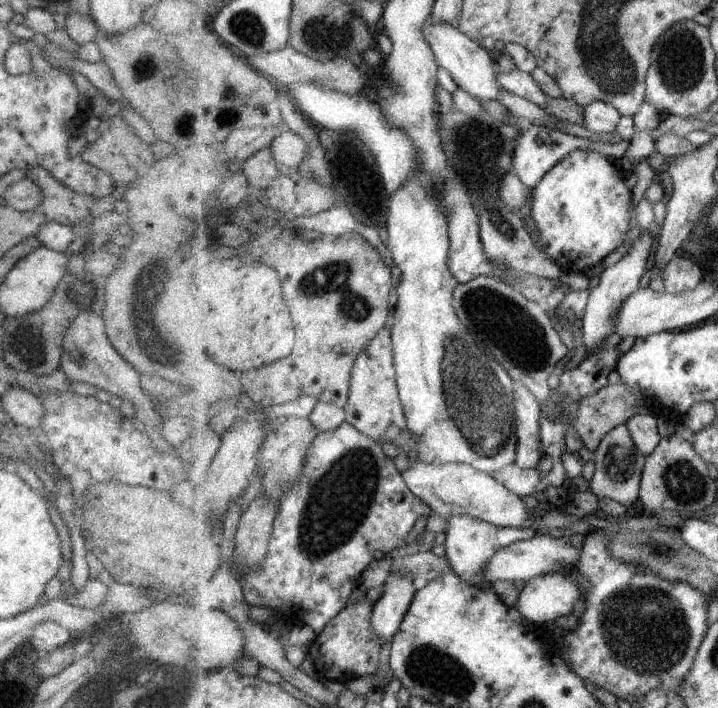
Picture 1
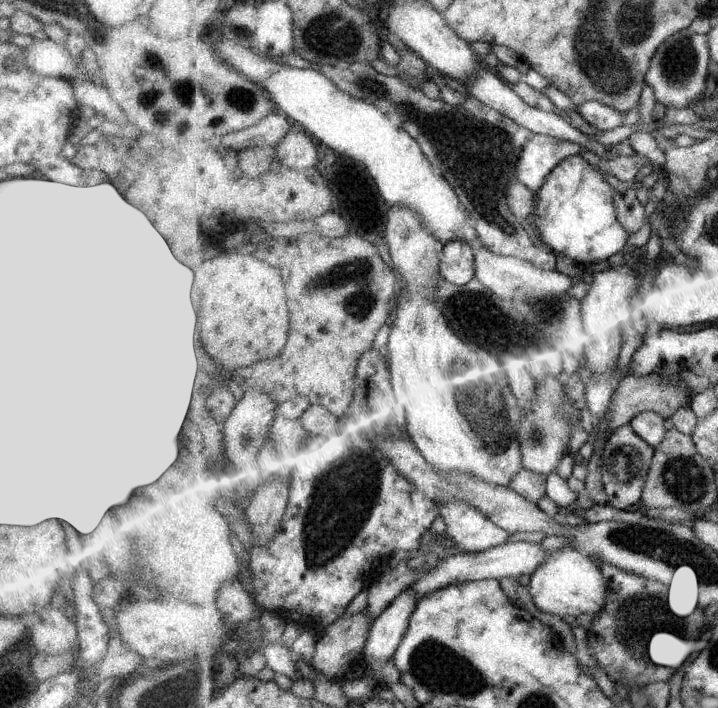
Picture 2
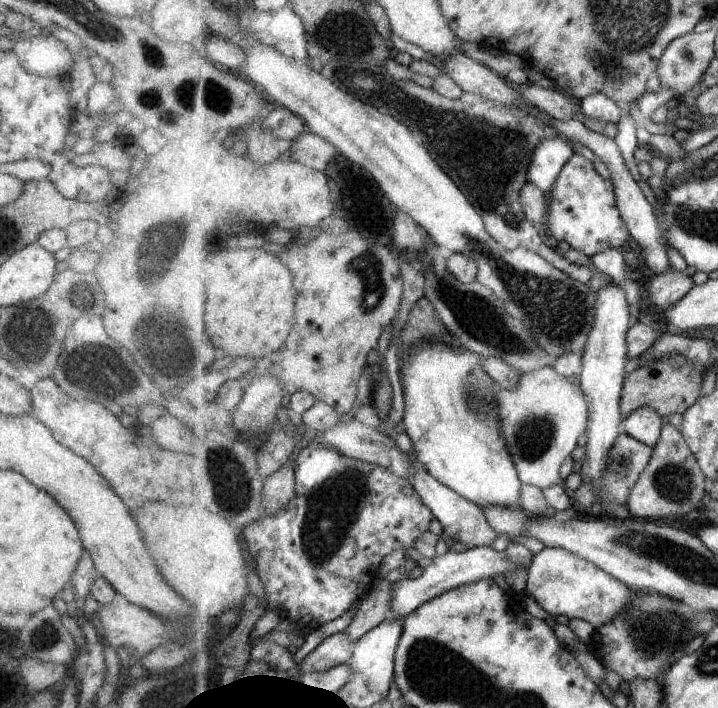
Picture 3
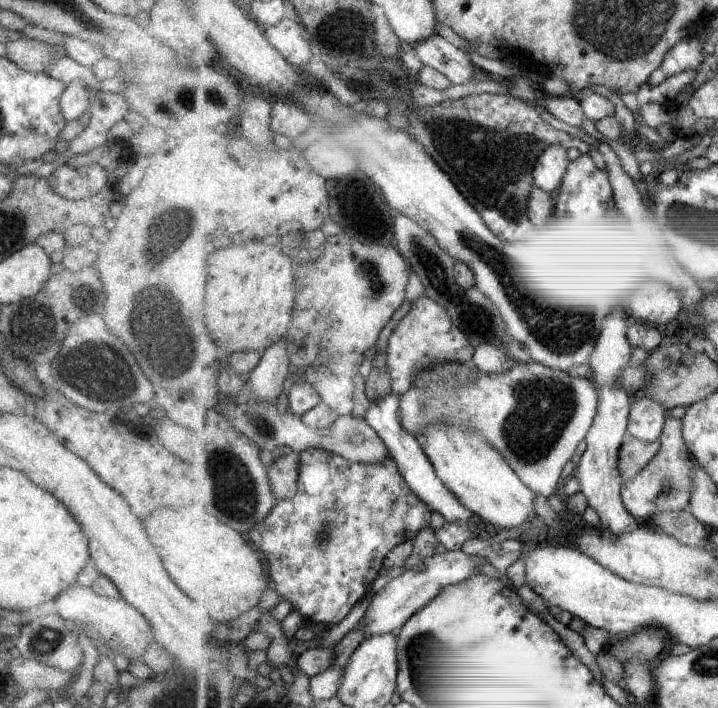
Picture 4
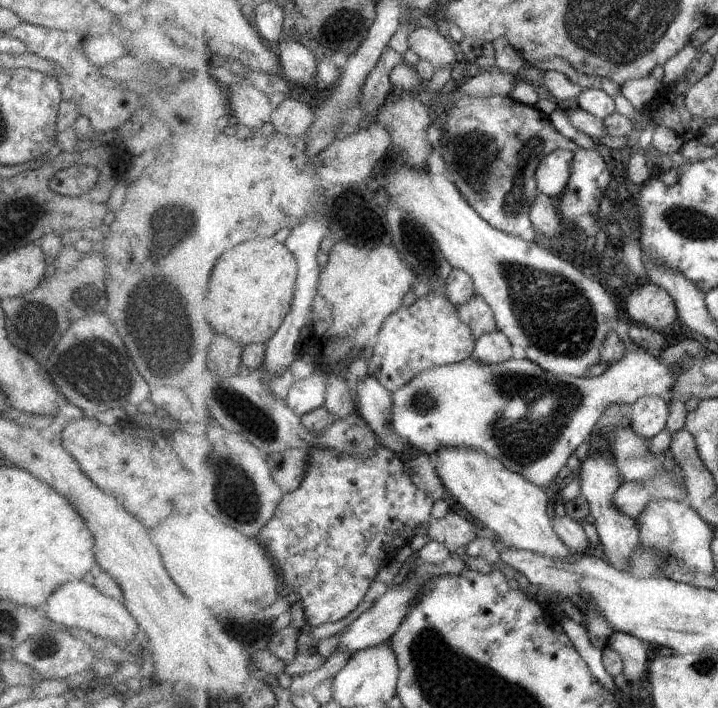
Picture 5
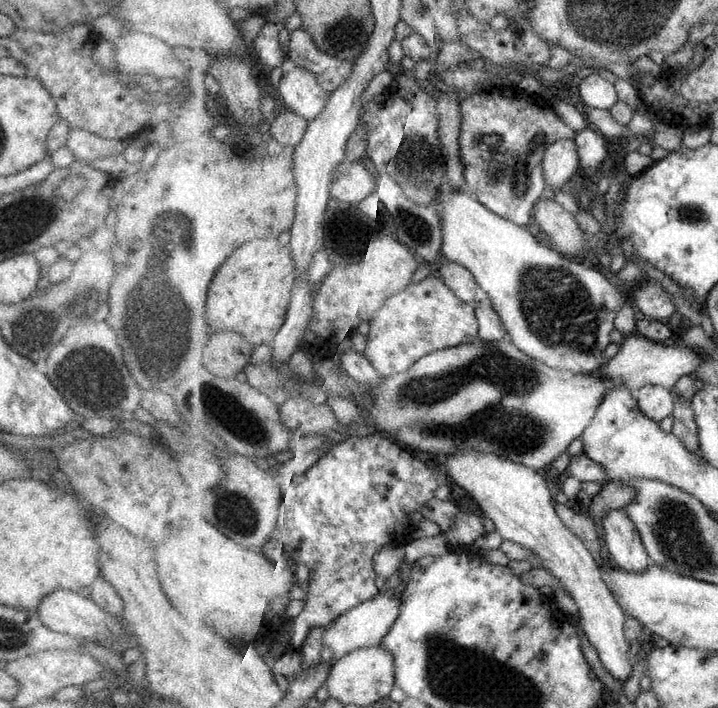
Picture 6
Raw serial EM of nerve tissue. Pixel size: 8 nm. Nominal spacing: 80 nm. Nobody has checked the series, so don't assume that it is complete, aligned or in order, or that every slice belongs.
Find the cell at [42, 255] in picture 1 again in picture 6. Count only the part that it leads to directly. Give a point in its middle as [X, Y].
[8, 281]

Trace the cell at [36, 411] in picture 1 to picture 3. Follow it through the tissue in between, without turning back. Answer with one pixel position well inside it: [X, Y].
[0, 393]

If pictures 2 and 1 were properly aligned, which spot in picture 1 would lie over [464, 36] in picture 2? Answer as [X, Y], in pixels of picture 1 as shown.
[469, 34]

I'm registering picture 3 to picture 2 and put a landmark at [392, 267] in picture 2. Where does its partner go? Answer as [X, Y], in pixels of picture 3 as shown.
[397, 265]

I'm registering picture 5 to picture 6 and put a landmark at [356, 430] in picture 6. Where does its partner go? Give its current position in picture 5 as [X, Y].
[354, 440]

